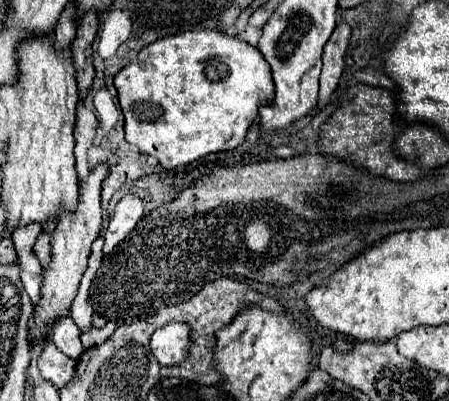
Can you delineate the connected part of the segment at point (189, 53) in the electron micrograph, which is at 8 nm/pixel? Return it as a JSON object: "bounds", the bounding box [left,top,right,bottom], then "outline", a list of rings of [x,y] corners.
{"bounds":[115,29,273,169],"outline":[[[213,29],[169,35],[143,47],[137,61],[115,75],[115,87],[125,115],[125,139],[141,153],[153,155],[163,169],[189,165],[209,153],[239,147],[257,117],[259,107],[273,101],[271,69],[267,61],[263,61],[259,49]]]}

